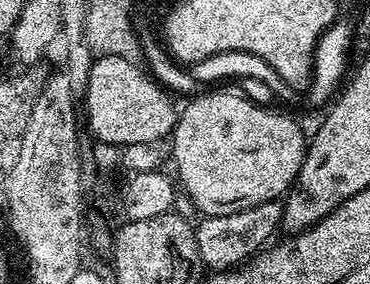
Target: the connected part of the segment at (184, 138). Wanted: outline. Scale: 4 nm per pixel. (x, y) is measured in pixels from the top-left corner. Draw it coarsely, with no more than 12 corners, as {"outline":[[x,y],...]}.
{"outline":[[234,92],[178,112],[177,183],[207,217],[285,197],[295,117]]}

